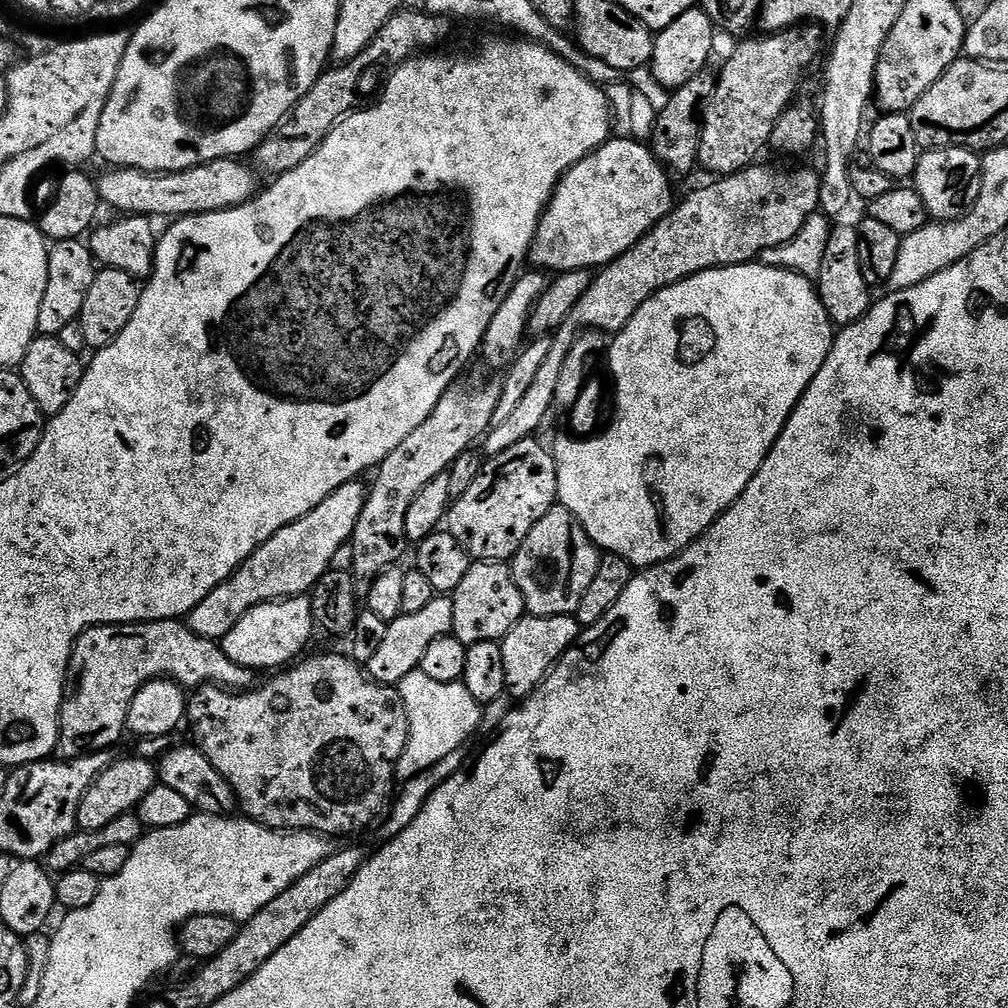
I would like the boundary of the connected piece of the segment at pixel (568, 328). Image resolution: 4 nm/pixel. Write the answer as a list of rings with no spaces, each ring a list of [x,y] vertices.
[[[753,166],[736,172],[733,176],[717,179],[716,184],[708,184],[705,188],[696,188],[684,201],[677,203],[672,213],[664,220],[657,222],[655,226],[636,243],[625,256],[619,256],[610,264],[595,273],[591,286],[578,298],[578,306],[570,310],[566,322],[556,329],[551,337],[552,345],[550,354],[546,354],[546,362],[538,370],[530,390],[526,390],[525,396],[520,399],[518,407],[510,413],[506,422],[488,429],[483,437],[482,452],[485,457],[491,458],[510,450],[510,446],[518,446],[518,442],[531,440],[537,435],[536,431],[544,424],[548,412],[553,411],[555,402],[554,390],[561,373],[562,362],[565,361],[567,352],[577,338],[581,330],[595,330],[601,334],[615,334],[620,332],[634,318],[638,306],[649,300],[655,292],[661,292],[663,288],[669,288],[685,280],[687,276],[693,276],[699,272],[705,272],[711,268],[728,268],[732,264],[753,263],[764,251],[774,247],[782,247],[790,243],[799,234],[807,219],[818,212],[820,207],[820,172],[811,172],[808,168],[796,168],[793,172],[787,172],[784,168],[760,168]]]

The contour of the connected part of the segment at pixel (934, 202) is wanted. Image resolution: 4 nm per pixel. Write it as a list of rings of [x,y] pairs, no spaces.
[[[930,148],[921,151],[920,159],[916,161],[914,187],[916,193],[922,198],[922,206],[926,206],[928,215],[933,221],[962,218],[972,209],[974,202],[978,202],[978,194],[982,190],[982,178],[984,177],[980,162],[981,157],[968,148]]]

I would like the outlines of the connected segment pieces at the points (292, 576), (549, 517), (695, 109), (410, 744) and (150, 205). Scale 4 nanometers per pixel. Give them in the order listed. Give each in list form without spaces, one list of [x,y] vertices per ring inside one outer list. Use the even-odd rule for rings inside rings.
[[[359,479],[338,486],[310,514],[298,518],[298,522],[290,522],[290,526],[282,526],[242,566],[226,583],[219,584],[194,610],[188,613],[186,623],[196,636],[217,642],[224,639],[230,630],[254,606],[265,604],[271,600],[288,600],[292,596],[303,596],[311,593],[312,587],[332,568],[334,554],[342,550],[344,544],[351,541],[354,526],[358,526],[358,518],[368,501],[368,488],[360,485]]]
[[[563,506],[553,508],[526,534],[510,561],[512,577],[524,599],[525,609],[534,616],[570,616],[576,613],[594,574],[598,574],[601,549]]]
[[[705,70],[700,75],[690,78],[686,86],[675,89],[672,96],[656,114],[656,125],[652,131],[650,147],[656,159],[668,169],[673,177],[684,176],[687,172],[697,171],[698,146],[700,145],[700,126],[702,109],[716,89],[716,76]]]
[[[419,670],[406,674],[398,691],[408,715],[408,741],[396,763],[396,780],[403,782],[422,774],[422,770],[440,766],[447,756],[454,755],[479,730],[482,706],[463,682],[437,682]]]
[[[229,158],[199,164],[181,172],[143,172],[137,168],[113,167],[98,176],[96,189],[100,191],[101,201],[107,207],[109,204],[117,208],[117,213],[125,216],[179,218],[207,212],[225,212],[234,206],[242,206],[258,191],[257,173],[244,163],[243,159]]]

